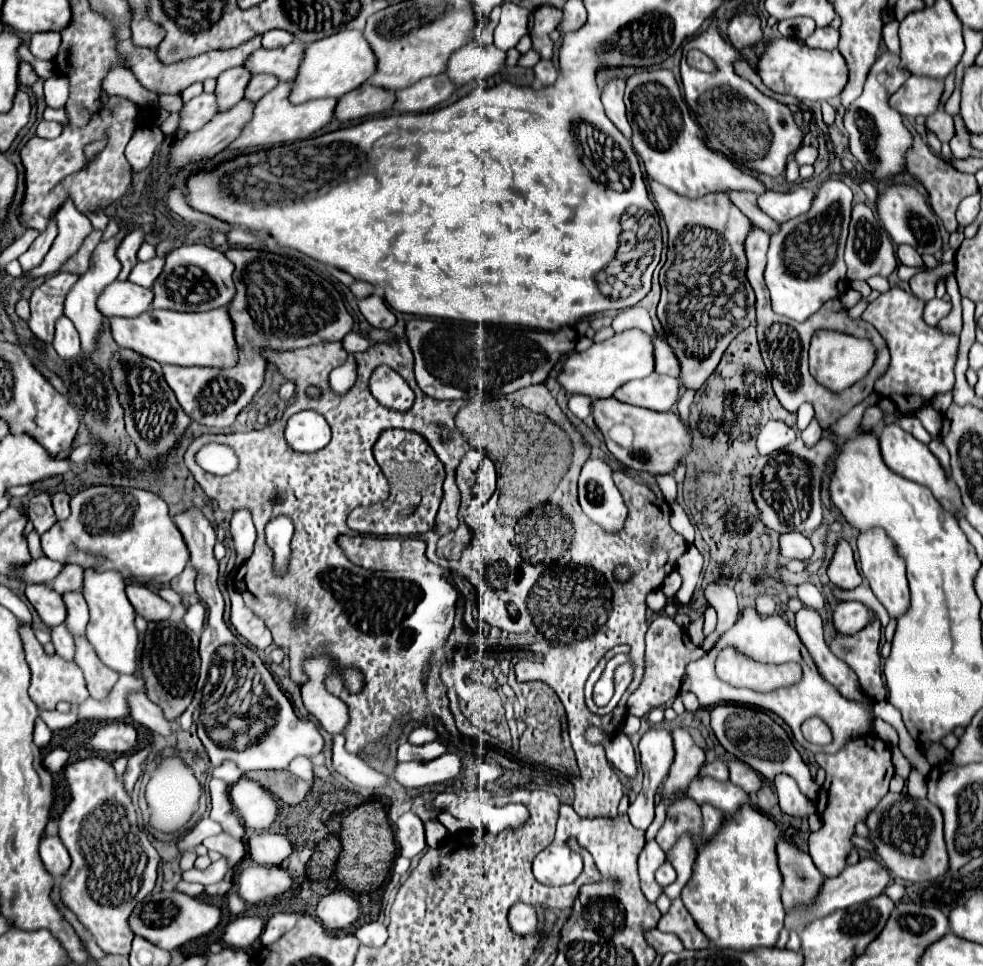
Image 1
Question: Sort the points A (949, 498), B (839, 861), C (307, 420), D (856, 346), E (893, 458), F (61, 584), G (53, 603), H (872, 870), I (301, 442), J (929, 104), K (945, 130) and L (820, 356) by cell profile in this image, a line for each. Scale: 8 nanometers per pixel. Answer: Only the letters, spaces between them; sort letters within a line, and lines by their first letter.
A E
B
C I
D L
F
G
H
J
K

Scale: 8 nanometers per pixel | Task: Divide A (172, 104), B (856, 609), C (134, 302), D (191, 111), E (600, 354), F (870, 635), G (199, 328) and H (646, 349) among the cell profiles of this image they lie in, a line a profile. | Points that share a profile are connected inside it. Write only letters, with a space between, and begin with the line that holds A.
A
B
C
D
E H
F
G

